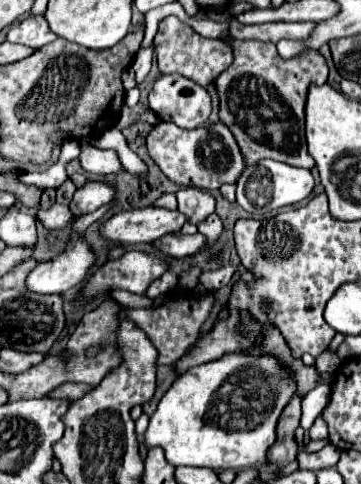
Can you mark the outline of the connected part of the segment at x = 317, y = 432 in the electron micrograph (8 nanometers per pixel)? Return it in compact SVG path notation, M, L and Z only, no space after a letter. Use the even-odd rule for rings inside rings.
M320 414L320 416L316 418L316 422L312 424L312 428L310 428L310 438L312 438L312 440L324 440L324 438L328 438L328 426L326 426L322 414Z

